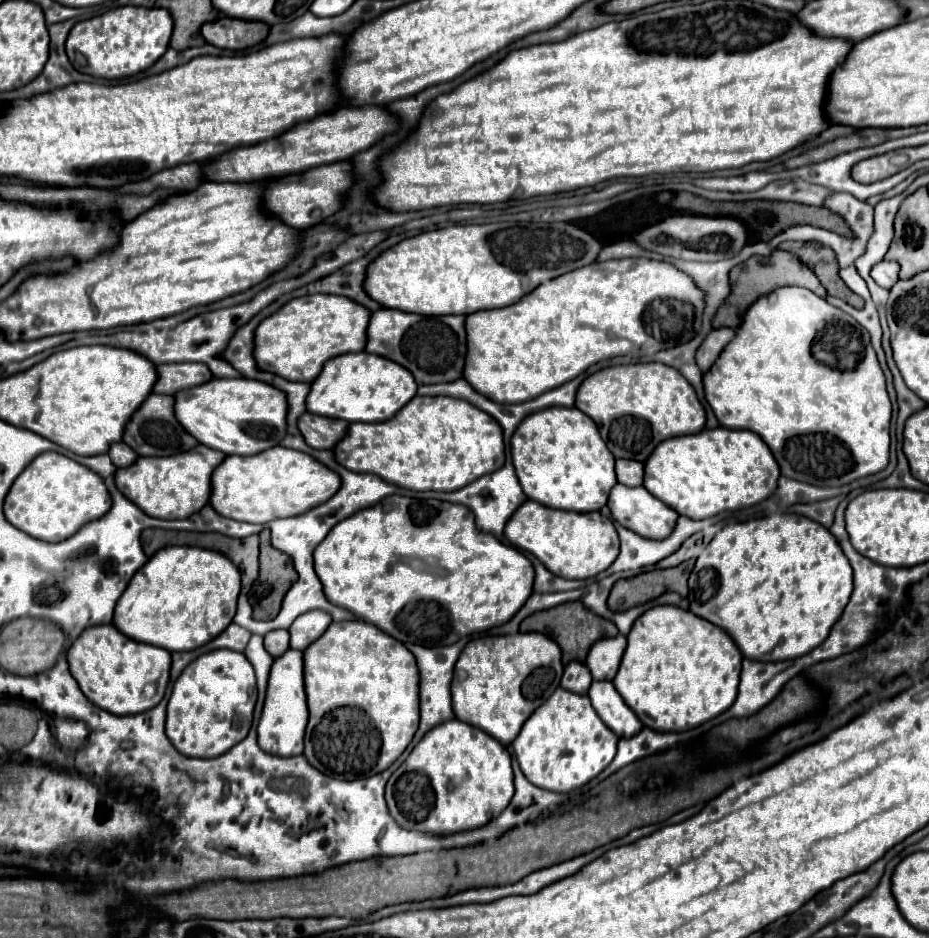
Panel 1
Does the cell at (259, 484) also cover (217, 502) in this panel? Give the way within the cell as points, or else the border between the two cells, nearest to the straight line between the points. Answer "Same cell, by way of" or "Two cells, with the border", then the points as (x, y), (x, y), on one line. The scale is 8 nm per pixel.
Same cell, by way of (238, 499)

